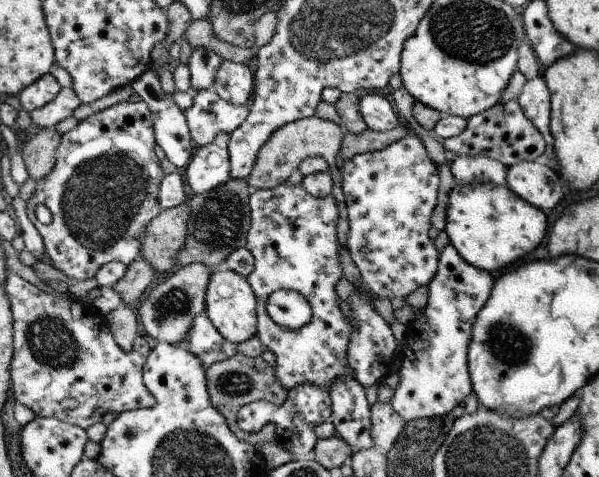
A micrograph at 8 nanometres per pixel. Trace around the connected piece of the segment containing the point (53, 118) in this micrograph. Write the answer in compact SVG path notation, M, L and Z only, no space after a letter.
M63 87L56 99L50 101L44 108L29 112L34 125L41 129L55 128L60 121L72 117L74 110L81 104L78 95L71 87Z

